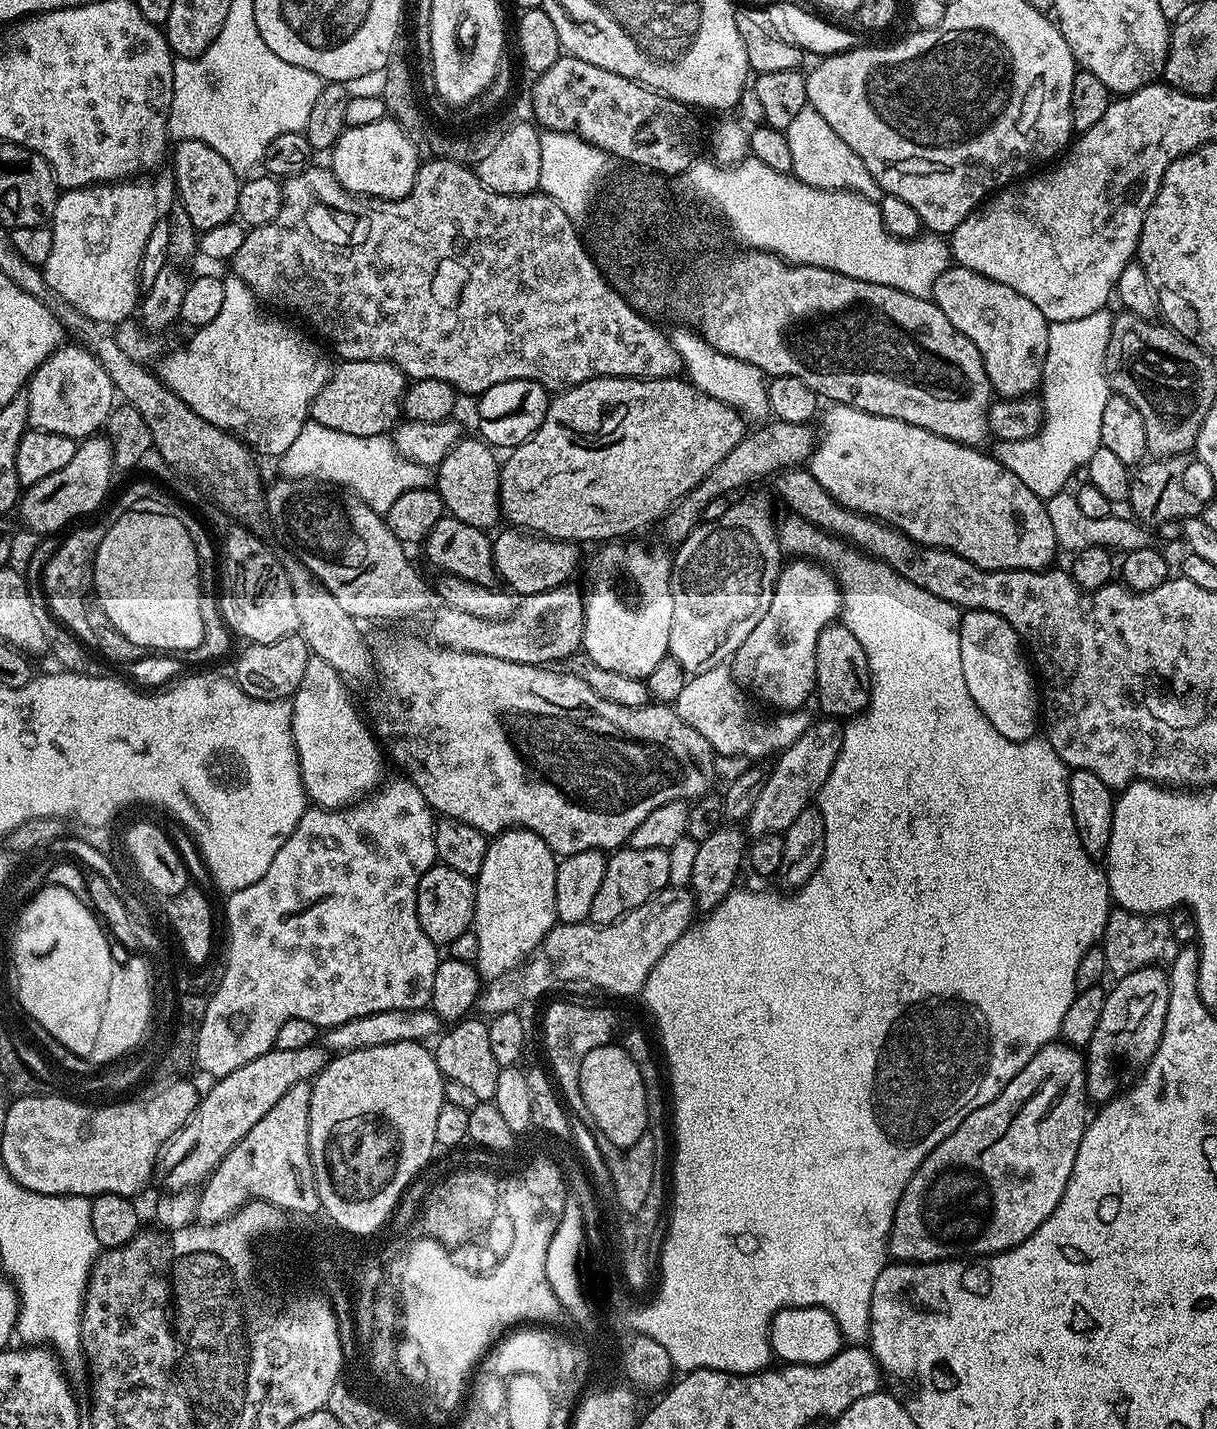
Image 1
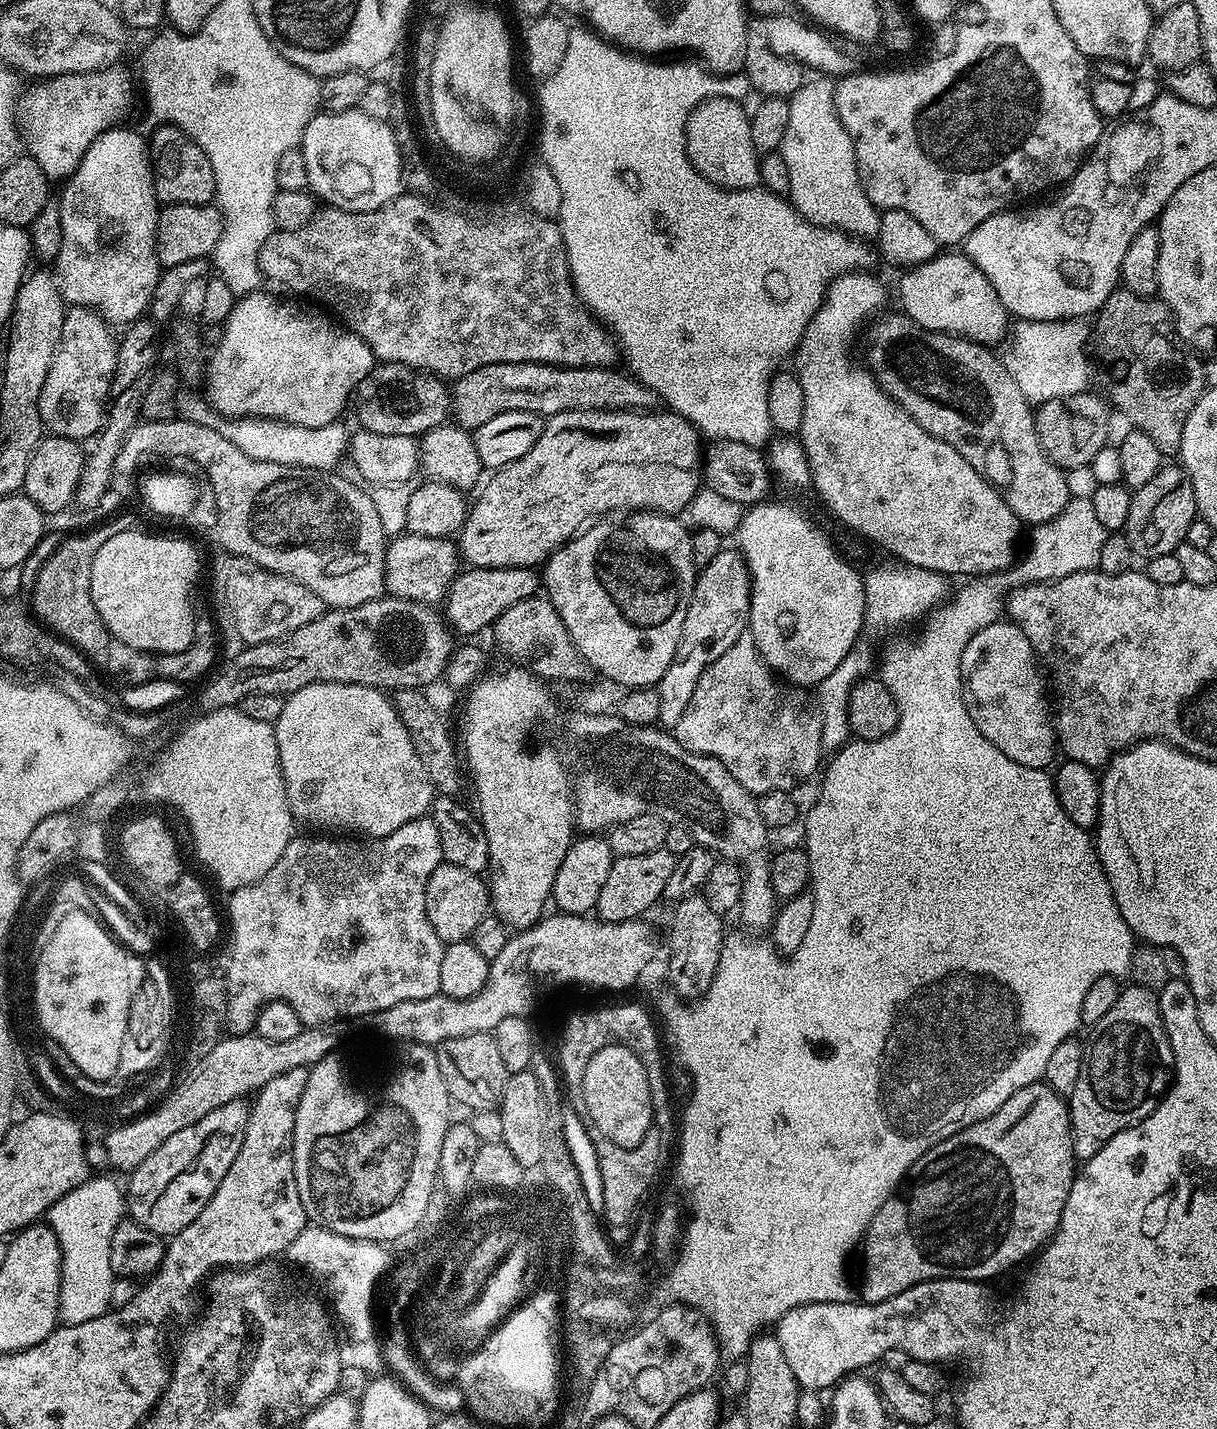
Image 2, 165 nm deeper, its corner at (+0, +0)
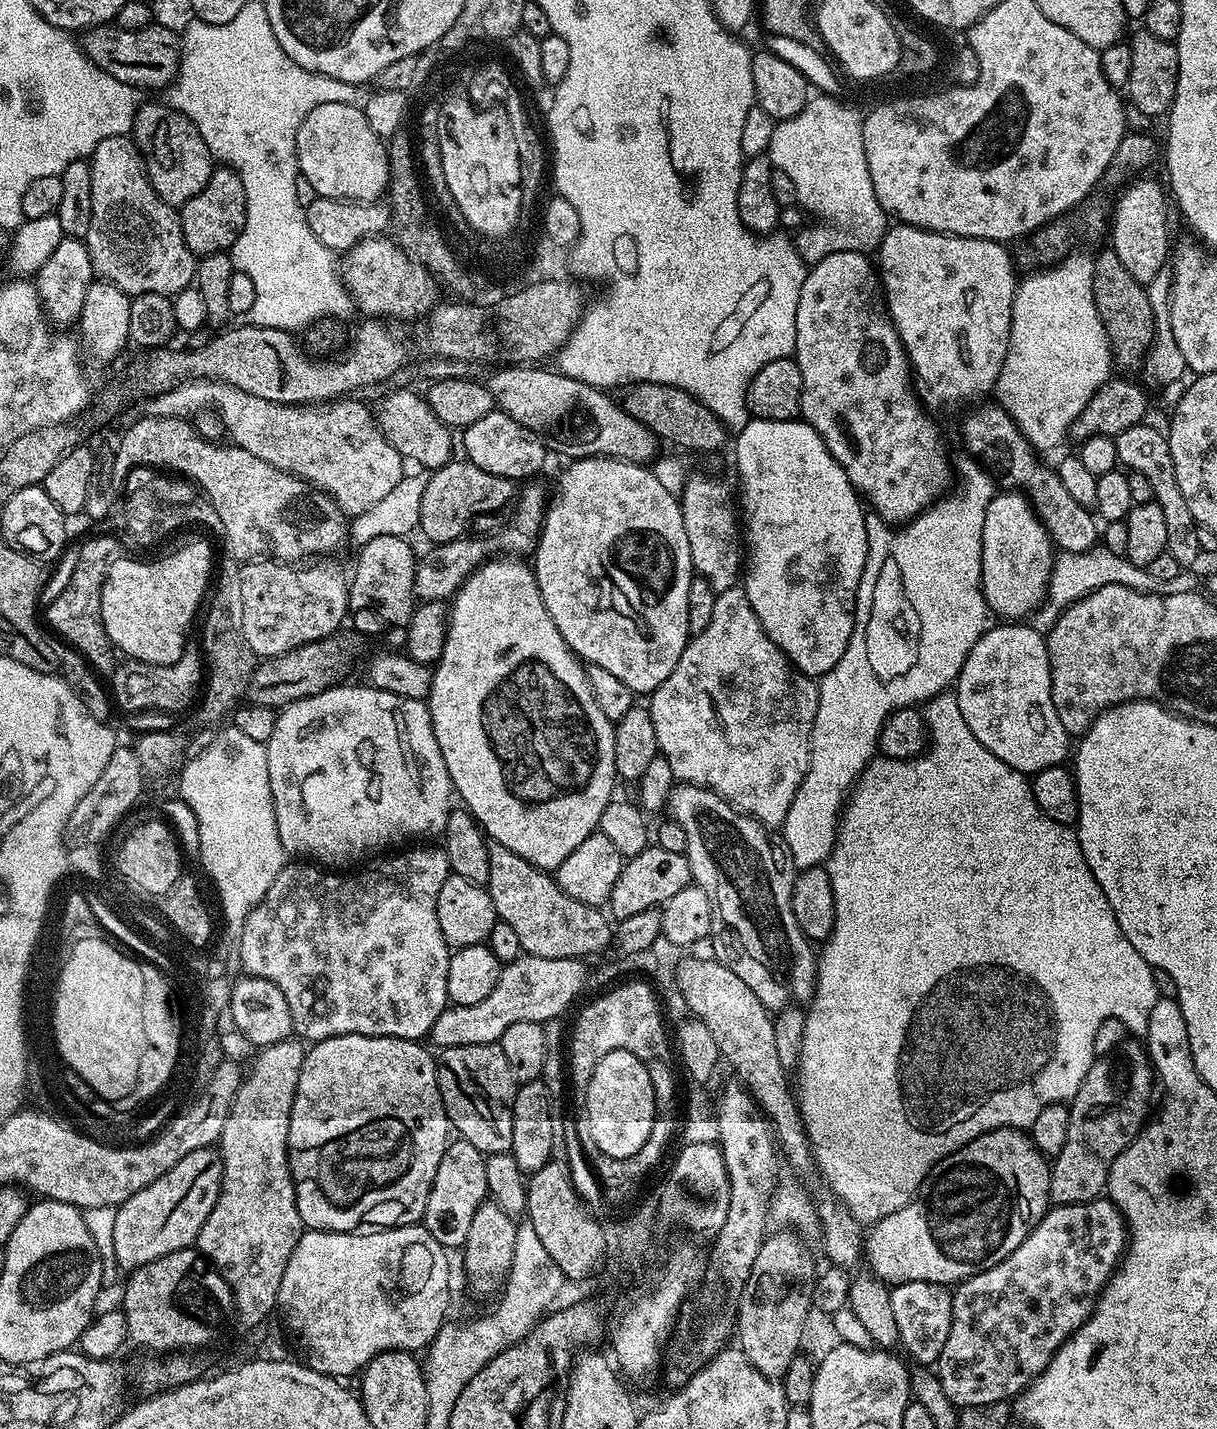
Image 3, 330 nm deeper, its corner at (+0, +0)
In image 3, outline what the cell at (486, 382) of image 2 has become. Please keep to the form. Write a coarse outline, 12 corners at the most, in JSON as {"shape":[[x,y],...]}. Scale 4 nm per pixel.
{"shape":[[633,384],[622,406],[661,441],[716,452],[730,429],[698,398]]}

